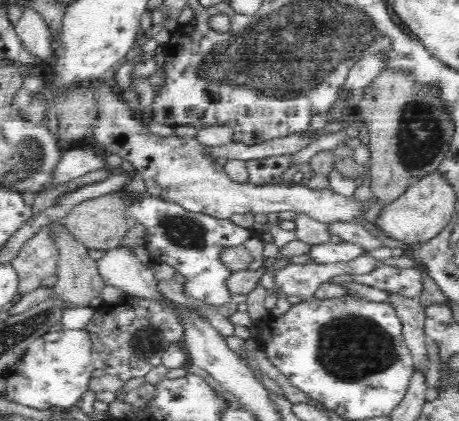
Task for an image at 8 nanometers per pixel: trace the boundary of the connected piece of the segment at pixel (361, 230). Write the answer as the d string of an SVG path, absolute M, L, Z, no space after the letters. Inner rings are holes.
M333 219L323 223L327 232L337 238L341 238L342 242L361 246L364 250L375 250L383 243L379 242L366 227L359 222L347 219Z

